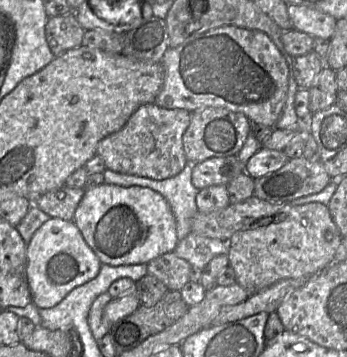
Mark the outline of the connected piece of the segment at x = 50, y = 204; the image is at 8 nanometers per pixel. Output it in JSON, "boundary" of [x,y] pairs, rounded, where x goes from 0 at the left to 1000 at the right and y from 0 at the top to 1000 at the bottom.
{"boundary":[[[187,518],[89,563],[144,608],[210,619],[216,591],[245,535],[248,527],[210,527]]]}

